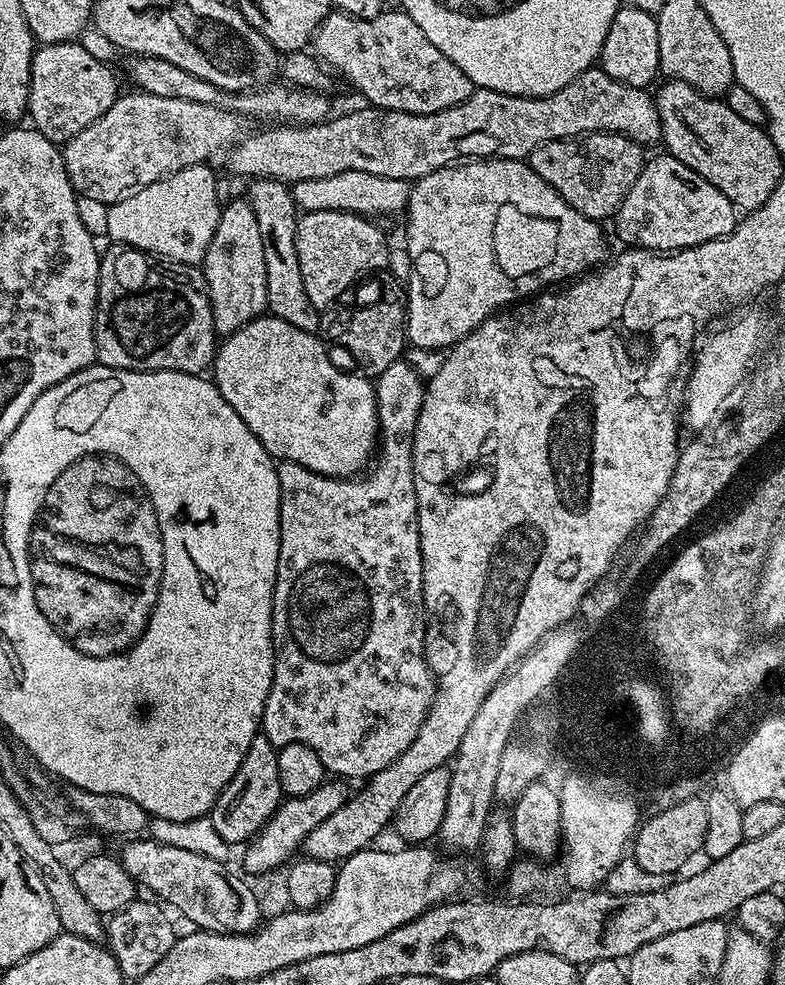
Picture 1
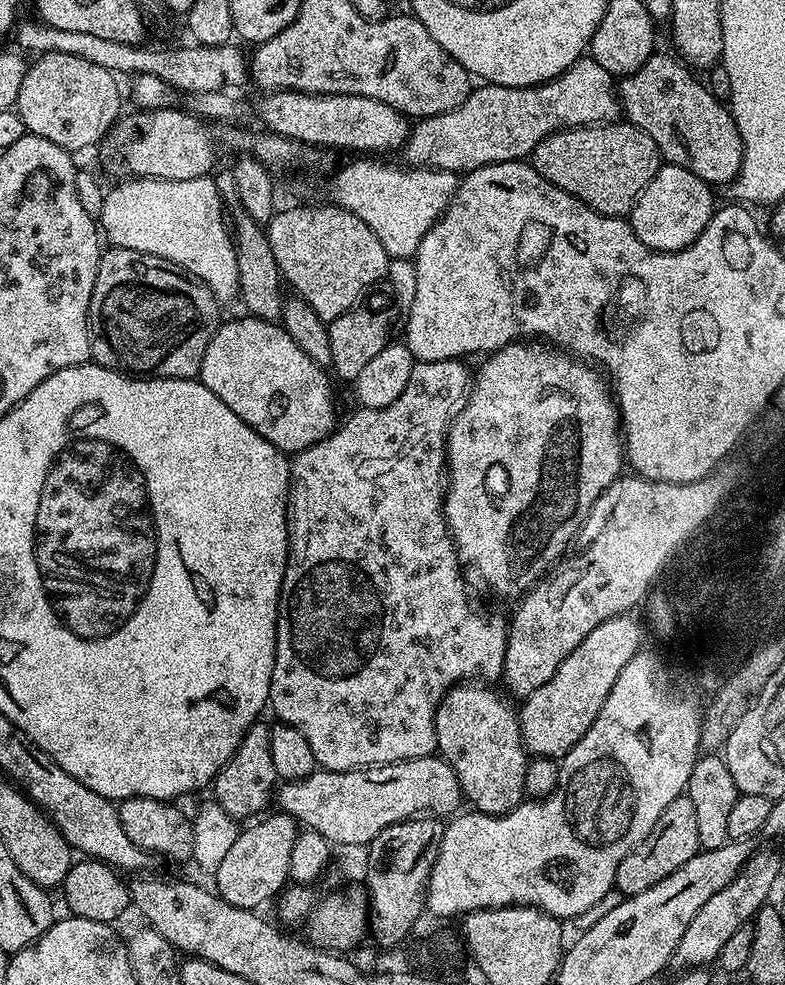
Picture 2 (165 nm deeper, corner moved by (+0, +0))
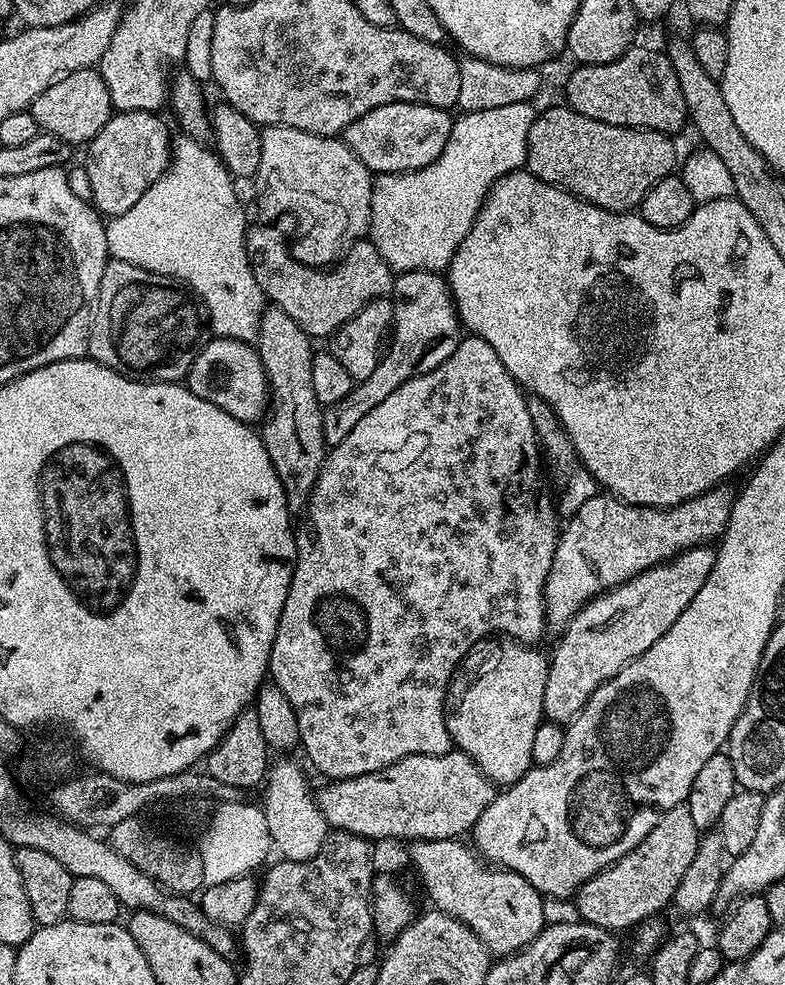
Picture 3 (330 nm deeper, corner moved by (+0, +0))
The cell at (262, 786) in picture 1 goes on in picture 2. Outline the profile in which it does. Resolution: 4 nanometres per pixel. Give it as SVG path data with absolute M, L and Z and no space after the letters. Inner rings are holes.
M264 722L252 724L250 730L246 730L238 750L234 750L230 762L226 762L226 766L222 766L222 770L215 778L215 804L222 806L222 810L226 810L226 814L230 814L237 822L248 822L259 817L265 811L263 808L271 800L273 803L274 793L278 788L278 777L274 770L270 750L271 733L272 729L267 723L265 725Z

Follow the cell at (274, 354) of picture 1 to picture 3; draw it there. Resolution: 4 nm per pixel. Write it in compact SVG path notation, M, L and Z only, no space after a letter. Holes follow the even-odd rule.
M229 336L209 339L190 366L186 387L198 394L198 398L206 398L206 402L226 410L226 414L249 426L263 421L270 408L266 370L260 361L260 353L246 340Z

